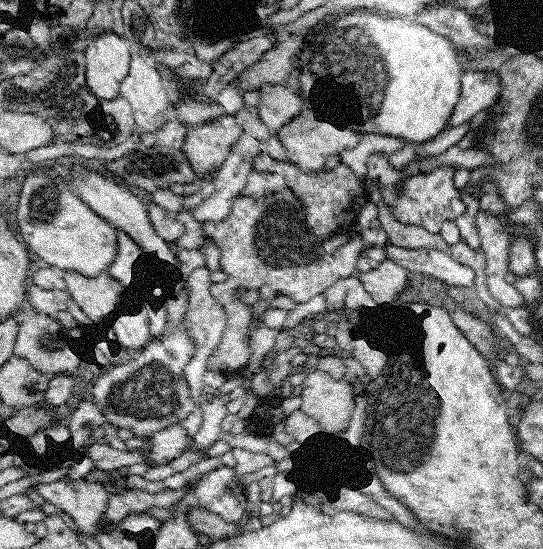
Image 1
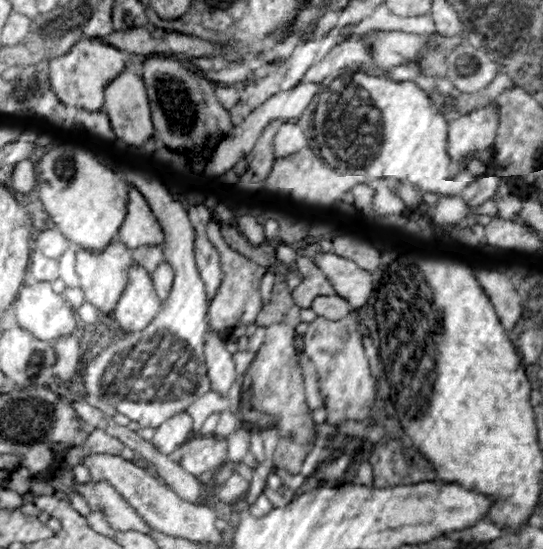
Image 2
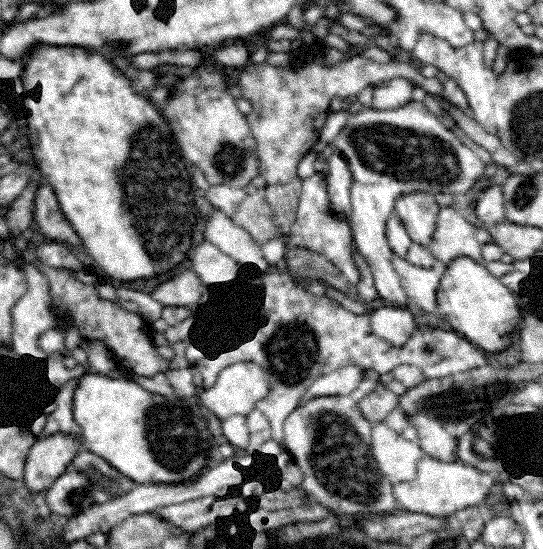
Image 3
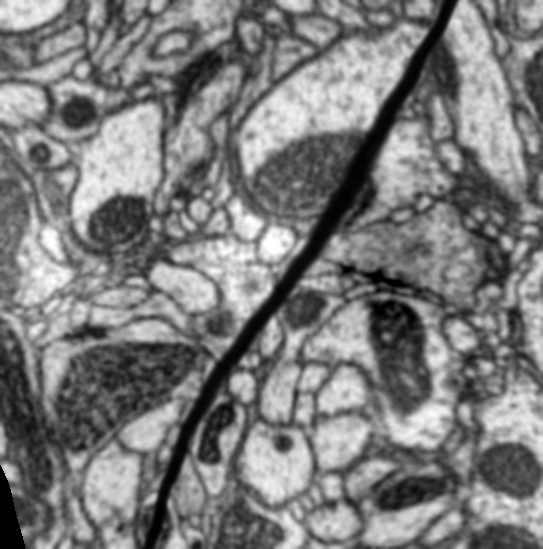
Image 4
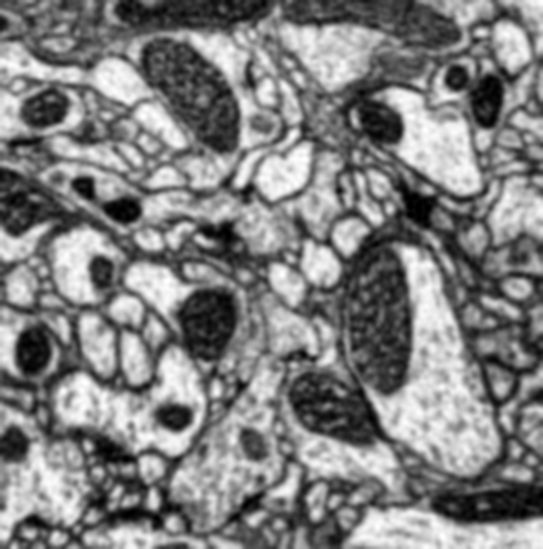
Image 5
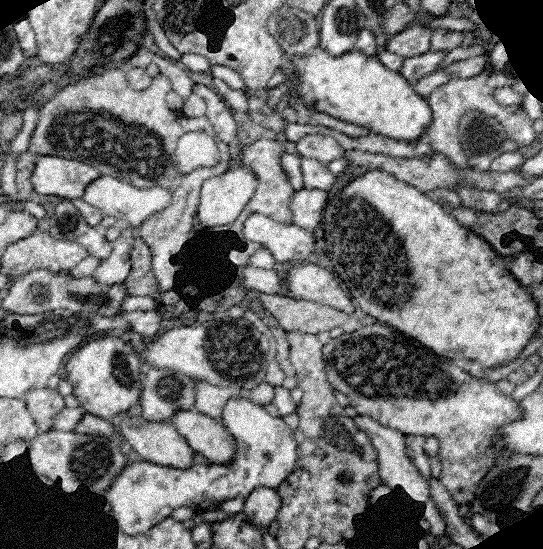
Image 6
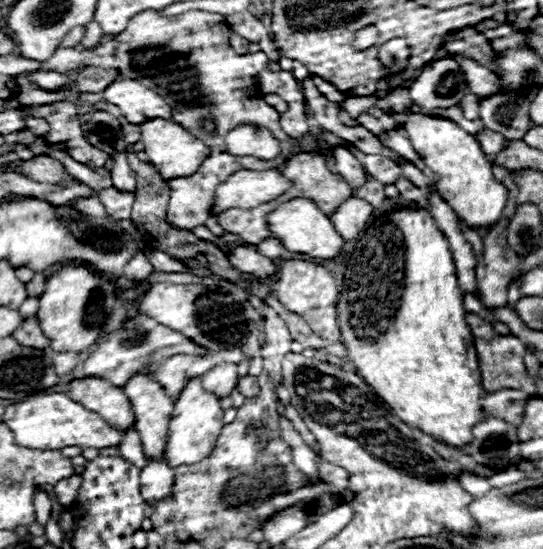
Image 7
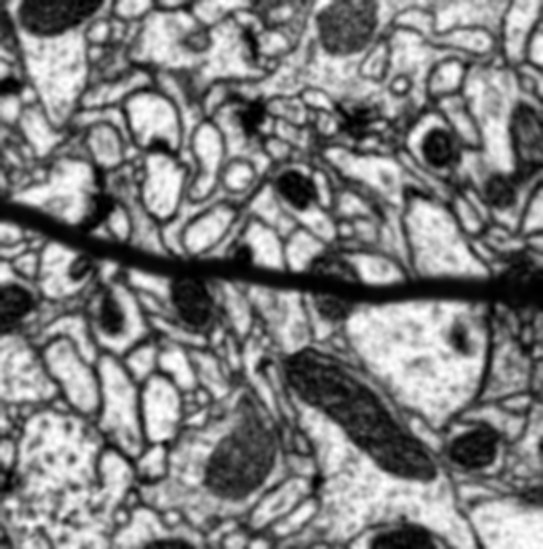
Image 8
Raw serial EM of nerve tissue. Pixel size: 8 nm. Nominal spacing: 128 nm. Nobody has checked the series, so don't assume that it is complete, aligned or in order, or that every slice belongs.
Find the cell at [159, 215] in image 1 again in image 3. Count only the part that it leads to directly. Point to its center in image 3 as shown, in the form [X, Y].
[395, 324]

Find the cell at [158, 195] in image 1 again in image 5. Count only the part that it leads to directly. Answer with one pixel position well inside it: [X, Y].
[63, 146]

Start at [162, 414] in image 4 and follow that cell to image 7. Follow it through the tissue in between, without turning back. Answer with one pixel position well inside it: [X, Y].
[172, 151]

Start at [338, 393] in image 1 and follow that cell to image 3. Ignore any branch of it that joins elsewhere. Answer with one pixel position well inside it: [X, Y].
[203, 118]

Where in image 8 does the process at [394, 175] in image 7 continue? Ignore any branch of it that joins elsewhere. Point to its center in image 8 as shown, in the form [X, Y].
[350, 205]

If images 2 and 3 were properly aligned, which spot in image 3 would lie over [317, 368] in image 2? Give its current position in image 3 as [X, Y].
[243, 144]

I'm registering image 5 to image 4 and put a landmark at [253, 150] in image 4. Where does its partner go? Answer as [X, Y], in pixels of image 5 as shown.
[413, 273]

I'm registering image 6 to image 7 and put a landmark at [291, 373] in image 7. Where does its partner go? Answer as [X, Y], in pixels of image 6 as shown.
[325, 363]

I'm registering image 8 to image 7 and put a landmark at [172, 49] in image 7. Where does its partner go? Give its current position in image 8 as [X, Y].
[193, 52]

